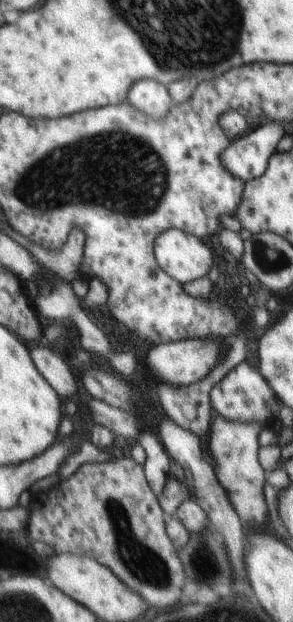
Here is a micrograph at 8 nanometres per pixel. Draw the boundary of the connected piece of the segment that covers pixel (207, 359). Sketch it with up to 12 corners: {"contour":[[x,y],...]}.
{"contour":[[174,342],[150,350],[160,384],[188,386],[220,362],[218,342]]}

